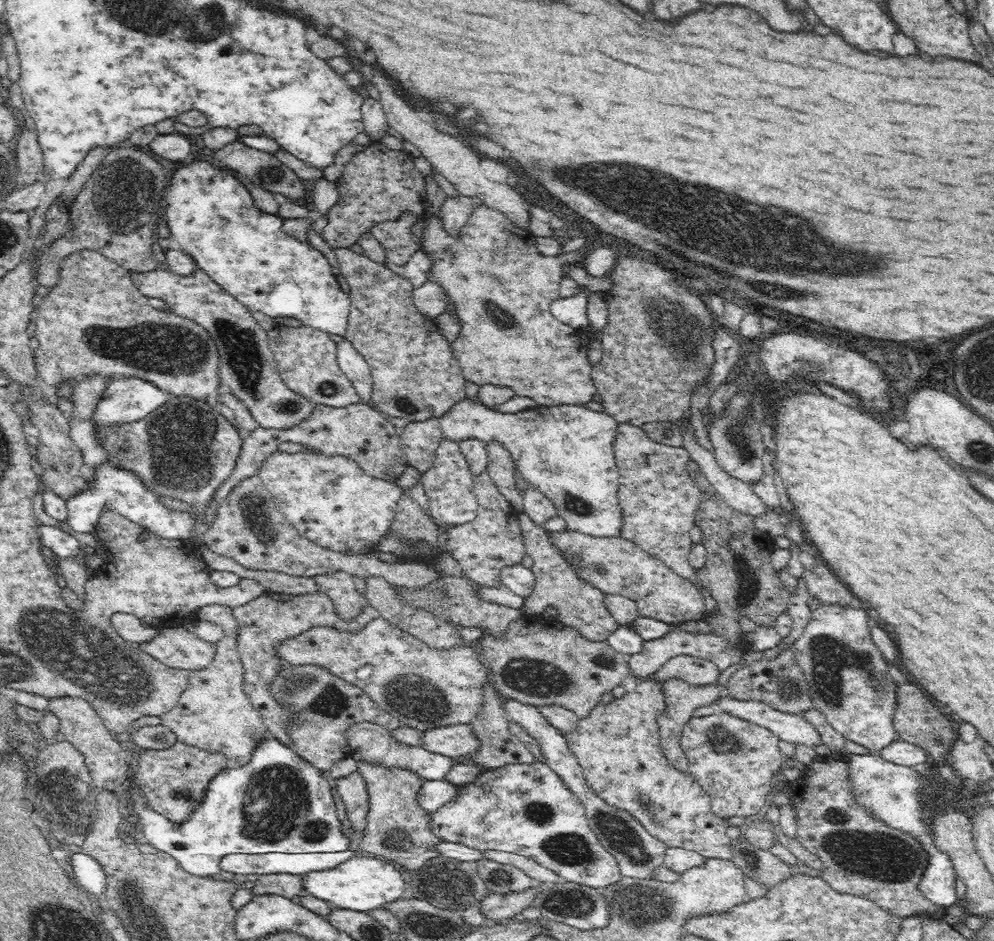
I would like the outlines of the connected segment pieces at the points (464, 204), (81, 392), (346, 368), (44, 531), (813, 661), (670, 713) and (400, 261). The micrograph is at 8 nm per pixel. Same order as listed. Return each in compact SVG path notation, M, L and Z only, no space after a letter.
M447 196L443 208L439 209L444 229L450 235L458 235L459 230L468 222L470 216L476 213L477 208L484 206L487 206L485 201L478 197Z
M103 376L80 378L80 382L72 386L73 413L71 418L80 423L88 421L92 417L97 402L104 394L108 382L108 378Z
M346 340L341 345L336 344L336 358L344 374L350 379L355 391L364 404L373 407L371 400L372 376L370 376L368 361Z
M40 524L41 544L46 553L57 558L71 558L72 560L82 560L85 564L87 551L82 544L69 533L56 527Z
M820 603L816 612L811 614L802 638L794 644L794 653L796 664L803 672L804 681L810 690L813 708L824 714L836 732L843 734L850 742L866 746L873 754L898 740L894 712L898 706L896 698L900 691L899 684L896 678L890 676L886 660L871 638L868 614L864 610L840 608L840 604L836 603Z
M669 681L664 684L663 690L666 698L666 716L674 724L678 724L678 726L670 726L666 732L666 734L670 734L670 746L672 746L672 742L680 740L680 738L672 740L672 736L674 734L680 736L680 730L684 728L680 724L686 724L688 717L692 716L697 708L713 706L716 701L728 696L727 688L717 684L692 687L682 681Z
M406 211L400 218L376 224L370 232L378 239L390 266L402 266L420 250L419 242L412 237L416 215Z

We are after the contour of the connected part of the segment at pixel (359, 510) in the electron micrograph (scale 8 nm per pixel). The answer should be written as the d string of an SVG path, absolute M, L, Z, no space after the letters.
M311 449L298 451L296 454L273 451L261 464L257 476L264 481L264 486L274 497L277 507L287 522L294 525L302 537L320 545L321 548L353 556L371 553L380 540L385 538L395 519L398 501L404 493L396 482L372 478L364 474L355 459L344 458L343 455L324 455Z

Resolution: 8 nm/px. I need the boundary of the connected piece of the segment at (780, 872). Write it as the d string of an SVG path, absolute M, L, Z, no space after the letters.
M739 840L733 843L732 861L745 876L763 884L768 891L784 880L790 880L792 876L811 871L805 864L786 863L769 850L760 849L750 843L741 843Z

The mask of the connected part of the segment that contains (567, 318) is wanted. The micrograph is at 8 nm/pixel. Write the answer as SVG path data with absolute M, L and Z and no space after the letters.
M578 287L574 296L554 300L549 307L549 312L555 320L573 326L574 329L585 331L589 322L590 294L591 291L587 287Z

